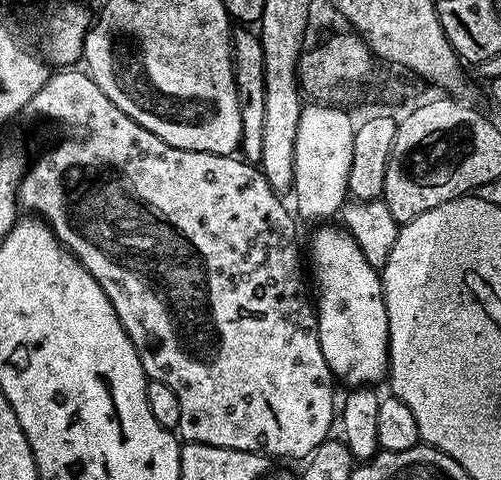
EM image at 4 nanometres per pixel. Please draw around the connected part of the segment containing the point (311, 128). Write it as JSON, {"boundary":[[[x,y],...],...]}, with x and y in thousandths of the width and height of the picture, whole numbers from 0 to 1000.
{"boundary":[[[615,210],[603,221],[597,267],[591,269],[583,392],[591,419],[587,440],[599,456],[649,463],[657,458],[651,454],[673,450],[697,413],[693,385],[711,256],[689,231],[689,225],[633,210]]]}

